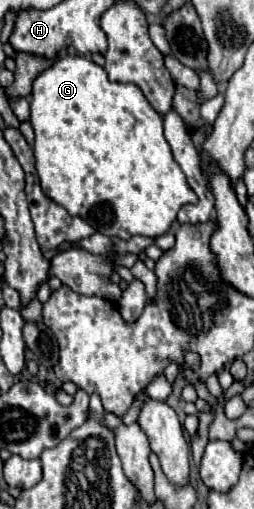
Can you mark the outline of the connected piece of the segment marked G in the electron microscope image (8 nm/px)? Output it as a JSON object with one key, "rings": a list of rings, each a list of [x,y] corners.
{"rings":[[[61,56],[35,78],[31,124],[35,130],[35,168],[45,196],[61,204],[71,216],[81,216],[93,228],[101,228],[97,232],[105,236],[121,240],[137,234],[157,238],[171,228],[183,204],[197,202],[163,136],[161,114],[147,102],[141,88],[109,82],[107,72],[87,56]]]}

